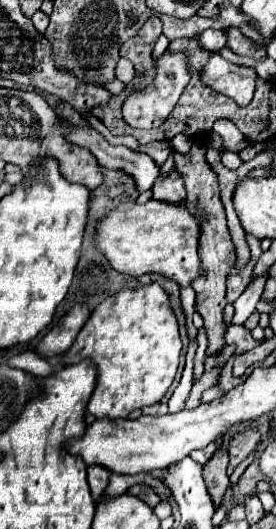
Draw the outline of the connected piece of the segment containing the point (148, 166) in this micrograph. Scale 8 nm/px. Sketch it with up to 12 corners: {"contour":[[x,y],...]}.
{"contour":[[66,127],[66,139],[94,153],[100,165],[122,169],[140,193],[158,175],[150,155],[110,145],[96,129]]}

